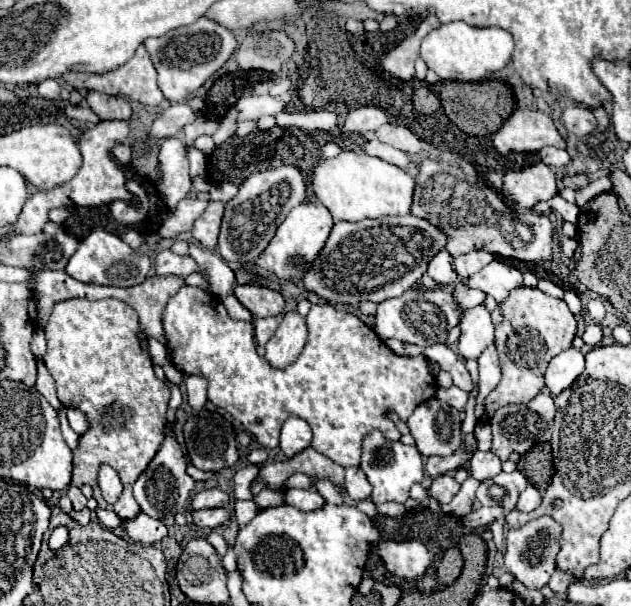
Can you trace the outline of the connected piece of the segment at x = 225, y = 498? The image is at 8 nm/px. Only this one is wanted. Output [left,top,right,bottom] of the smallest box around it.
[193,488,231,510]

